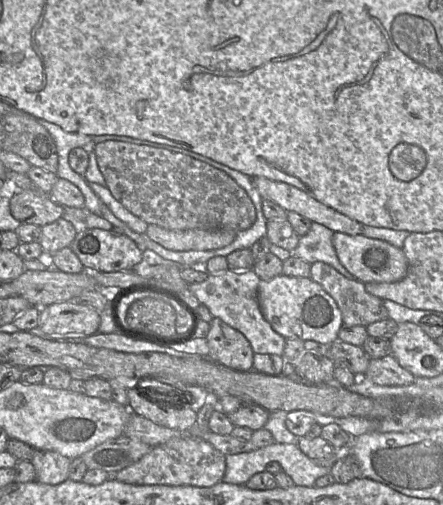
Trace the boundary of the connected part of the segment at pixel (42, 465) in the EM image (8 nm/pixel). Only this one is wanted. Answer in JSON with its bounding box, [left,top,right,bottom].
[30,450,71,485]

